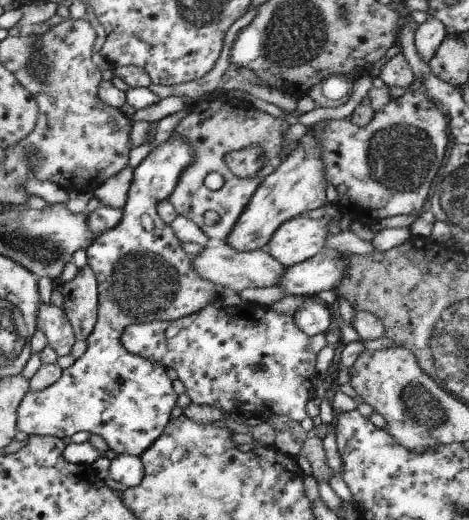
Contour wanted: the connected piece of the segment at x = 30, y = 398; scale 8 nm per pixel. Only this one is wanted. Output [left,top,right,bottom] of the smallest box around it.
[16,139,219,457]

